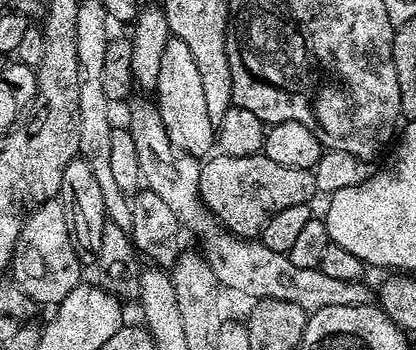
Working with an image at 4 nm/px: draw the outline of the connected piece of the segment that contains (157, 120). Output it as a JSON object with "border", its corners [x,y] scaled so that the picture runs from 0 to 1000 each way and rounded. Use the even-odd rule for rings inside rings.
{"border":[[[363,289],[320,297],[303,366],[322,389],[322,426],[332,431],[332,480],[344,529],[368,543],[418,603],[418,617],[428,617],[435,649],[450,666],[454,657],[481,677],[486,734],[505,754],[514,789],[541,831],[589,840],[603,857],[697,857],[697,869],[716,869],[716,880],[743,891],[805,874],[880,874],[897,860],[897,831],[892,840],[873,803],[803,800],[764,766],[716,766],[697,754],[690,726],[649,720],[649,709],[620,686],[589,686],[567,669],[550,669],[481,566],[483,466],[464,443],[438,440],[425,429],[409,389],[399,389],[385,314]]]}

